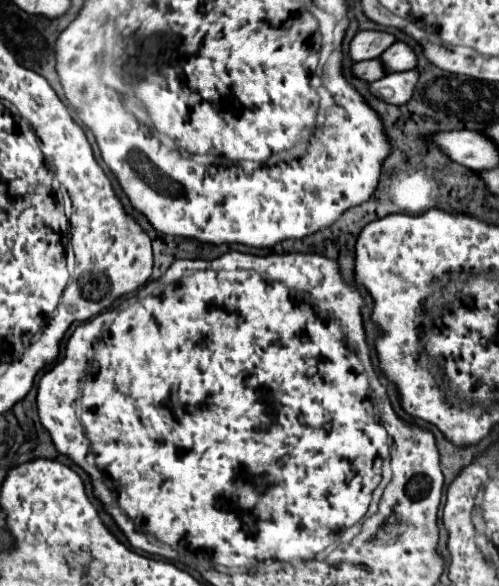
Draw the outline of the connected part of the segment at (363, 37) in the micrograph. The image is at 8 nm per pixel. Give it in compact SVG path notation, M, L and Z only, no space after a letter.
M362 30L352 38L348 56L352 58L352 62L372 60L372 58L378 58L390 44L394 44L392 34L376 32L376 30Z

